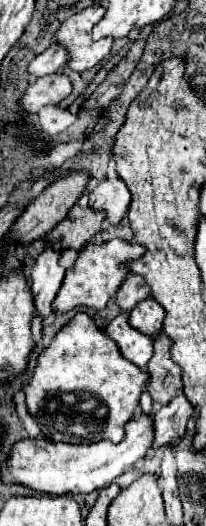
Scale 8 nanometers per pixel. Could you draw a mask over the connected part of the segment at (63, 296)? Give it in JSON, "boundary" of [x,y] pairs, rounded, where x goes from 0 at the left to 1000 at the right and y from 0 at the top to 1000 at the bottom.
{"boundary":[[[539,454],[539,458],[510,458],[510,462],[422,462],[345,511],[325,511],[316,519],[316,530],[306,530],[306,542],[257,572],[257,591],[267,595],[316,595],[316,591],[345,591],[364,584],[432,584],[432,587],[461,587],[461,591],[490,591],[510,587],[529,565],[549,565],[597,534],[597,523],[626,519],[626,511],[607,508],[607,496],[626,496],[636,489],[675,489],[675,481],[694,481],[694,470],[684,466],[655,466],[655,462],[617,462],[597,454]]]}

